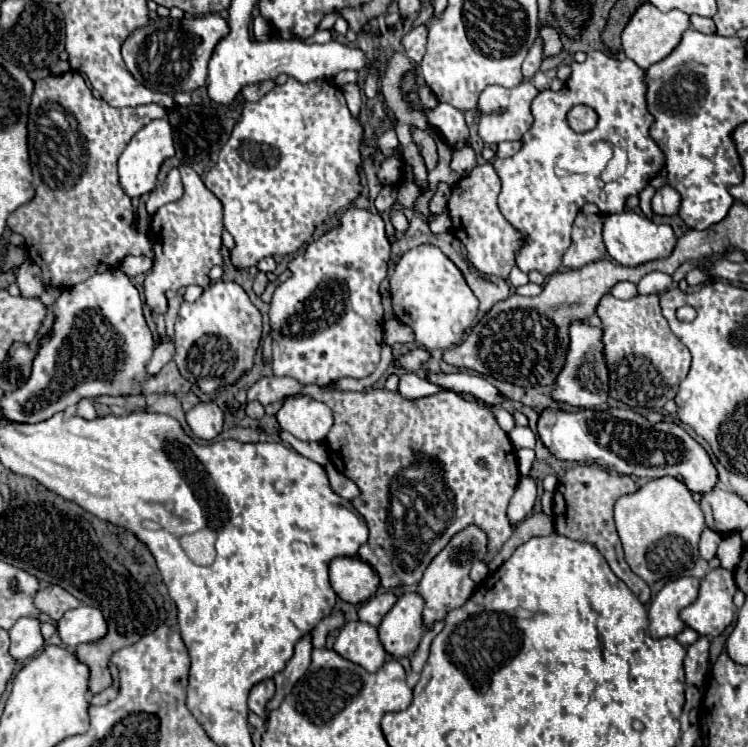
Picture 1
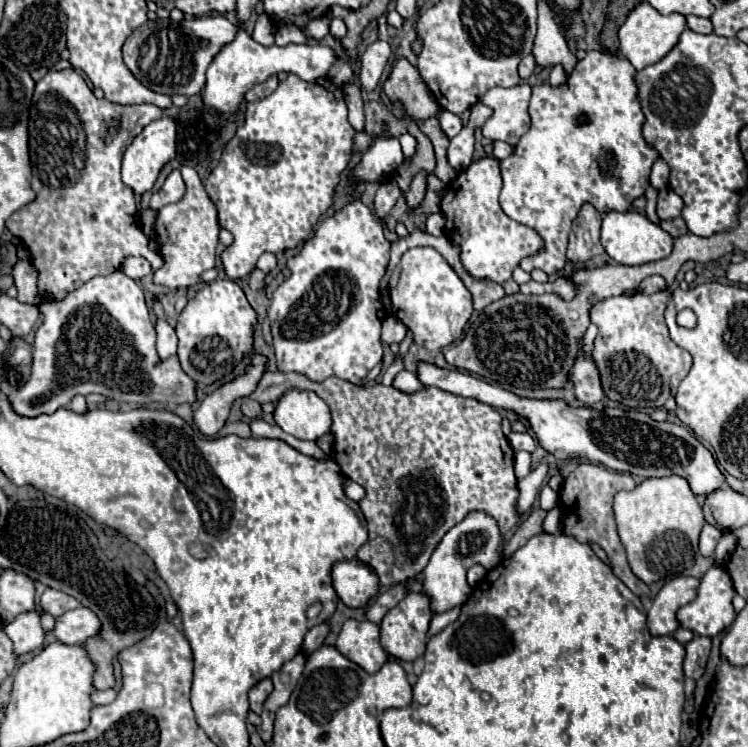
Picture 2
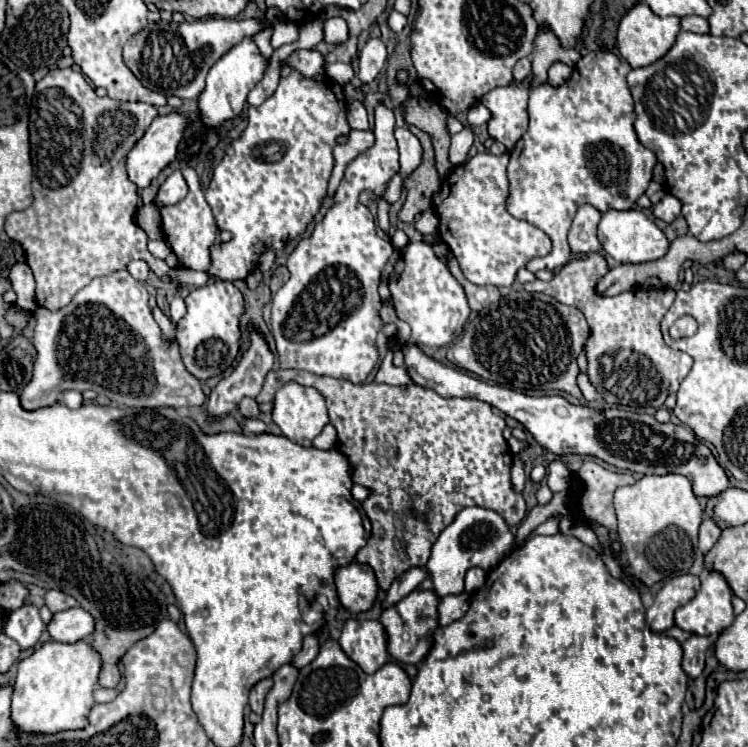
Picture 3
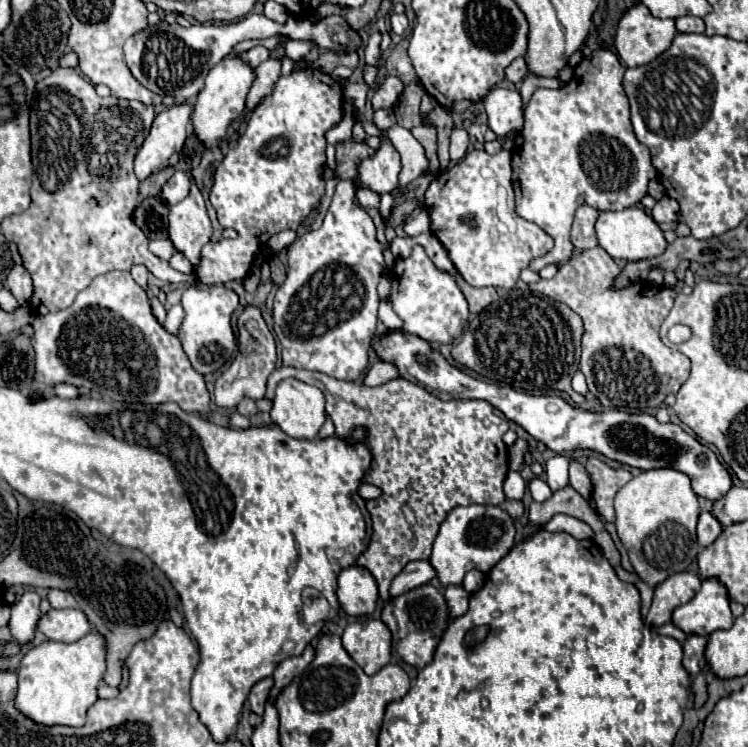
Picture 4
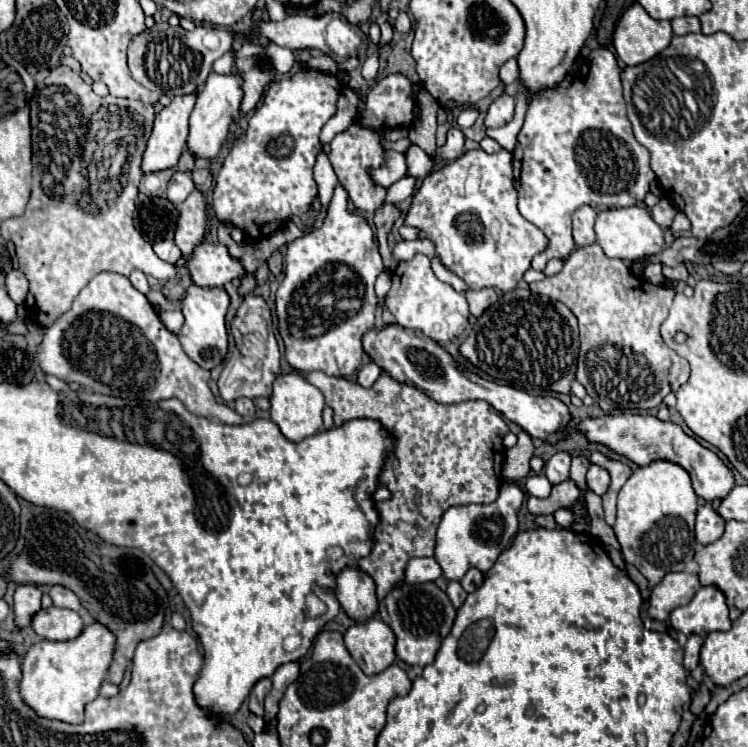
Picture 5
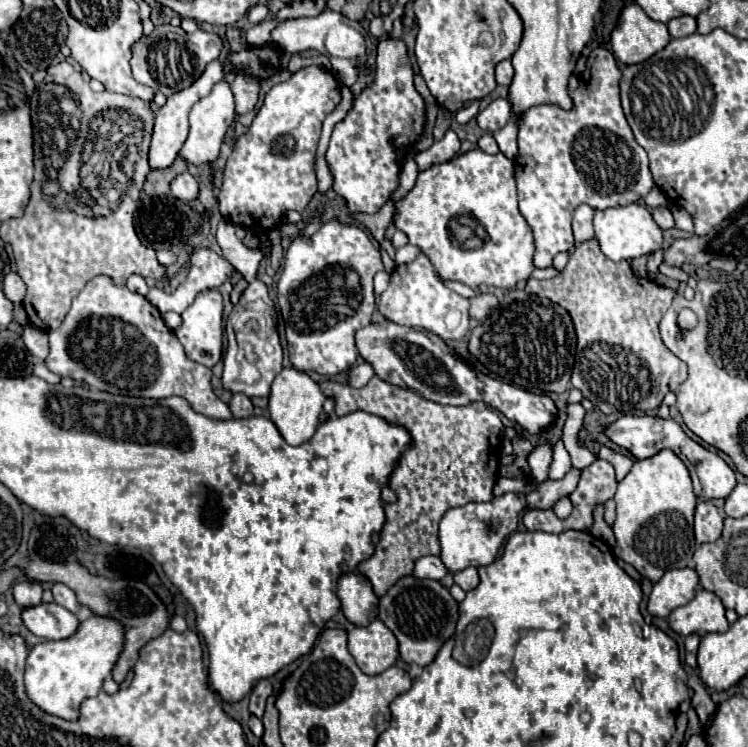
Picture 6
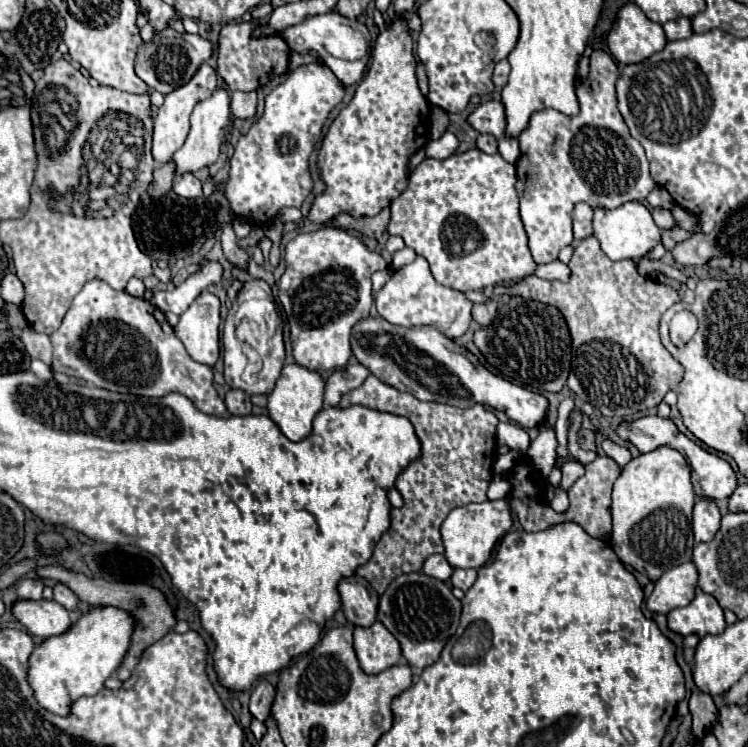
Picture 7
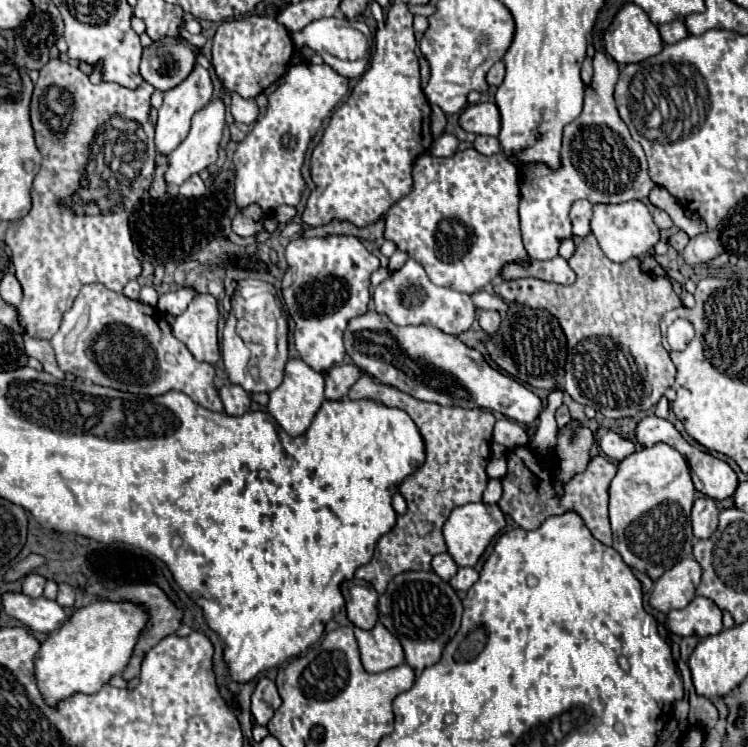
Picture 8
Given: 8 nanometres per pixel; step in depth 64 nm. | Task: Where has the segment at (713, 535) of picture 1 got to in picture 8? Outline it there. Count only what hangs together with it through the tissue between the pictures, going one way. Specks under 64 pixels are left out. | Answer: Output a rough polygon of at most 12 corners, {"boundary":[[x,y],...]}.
{"boundary":[[696,498],[692,528],[696,538],[710,538],[718,526],[712,498]]}

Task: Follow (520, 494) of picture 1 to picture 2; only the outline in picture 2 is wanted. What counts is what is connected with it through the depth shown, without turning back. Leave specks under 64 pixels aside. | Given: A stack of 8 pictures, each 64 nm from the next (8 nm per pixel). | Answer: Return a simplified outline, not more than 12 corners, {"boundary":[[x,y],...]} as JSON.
{"boundary":[[538,464],[518,482],[518,510],[522,514],[536,500],[548,476],[548,466]]}

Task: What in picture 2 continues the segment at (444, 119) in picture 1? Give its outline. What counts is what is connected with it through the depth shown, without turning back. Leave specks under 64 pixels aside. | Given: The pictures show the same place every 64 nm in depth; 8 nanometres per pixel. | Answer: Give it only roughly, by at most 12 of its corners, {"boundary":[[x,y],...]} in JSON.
{"boundary":[[444,110],[440,126],[448,138],[462,130],[460,116]]}

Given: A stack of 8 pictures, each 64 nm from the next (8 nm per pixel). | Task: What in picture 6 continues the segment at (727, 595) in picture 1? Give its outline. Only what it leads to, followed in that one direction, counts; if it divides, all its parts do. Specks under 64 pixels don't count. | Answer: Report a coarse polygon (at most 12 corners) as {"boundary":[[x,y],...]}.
{"boundary":[[698,590],[692,602],[670,612],[674,632],[704,636],[726,632],[720,598]]}

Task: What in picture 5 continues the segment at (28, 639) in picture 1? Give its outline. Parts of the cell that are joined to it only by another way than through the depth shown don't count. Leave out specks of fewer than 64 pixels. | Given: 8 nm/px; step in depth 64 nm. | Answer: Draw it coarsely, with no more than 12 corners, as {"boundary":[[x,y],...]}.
{"boundary":[[20,584],[14,592],[16,626],[30,624],[40,610],[36,584]]}

